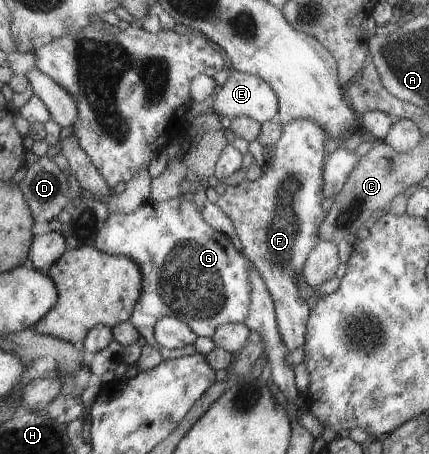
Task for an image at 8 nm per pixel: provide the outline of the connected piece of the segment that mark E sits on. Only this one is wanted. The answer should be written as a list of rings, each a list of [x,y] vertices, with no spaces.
[[[236,70],[218,86],[211,107],[221,117],[245,116],[258,124],[271,121],[277,108],[277,96],[264,80]]]

